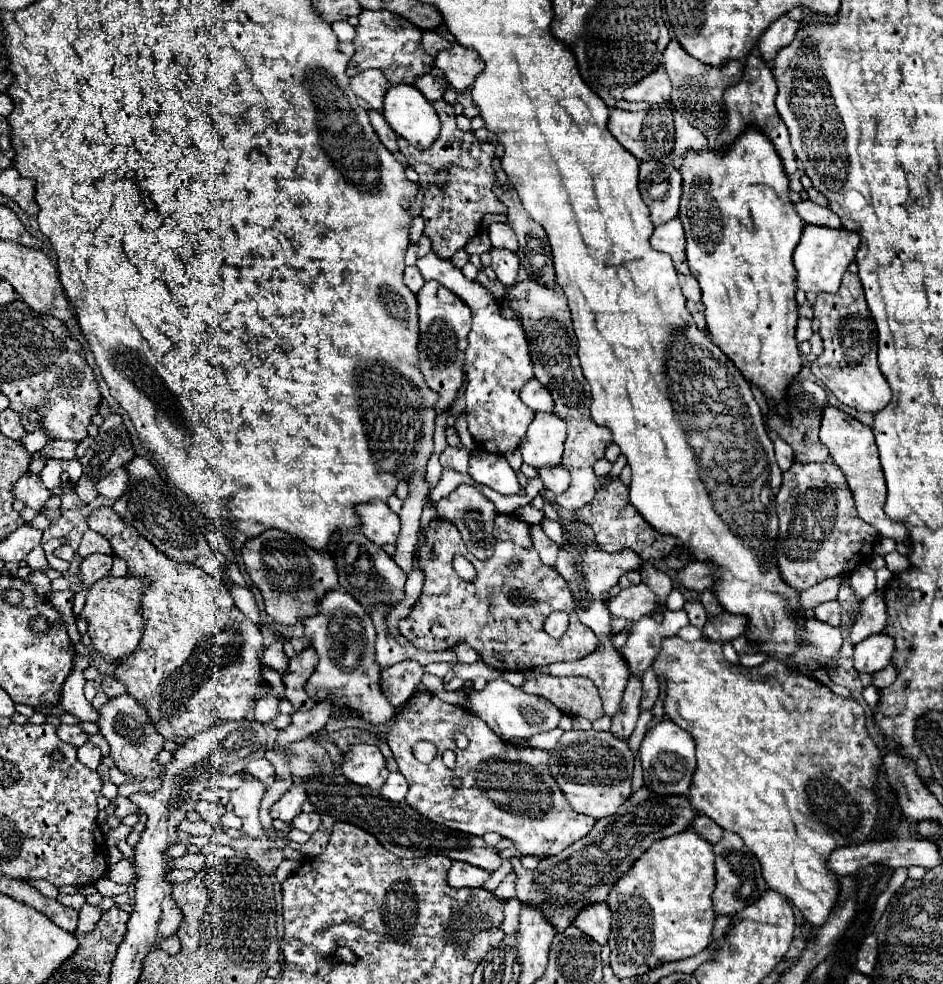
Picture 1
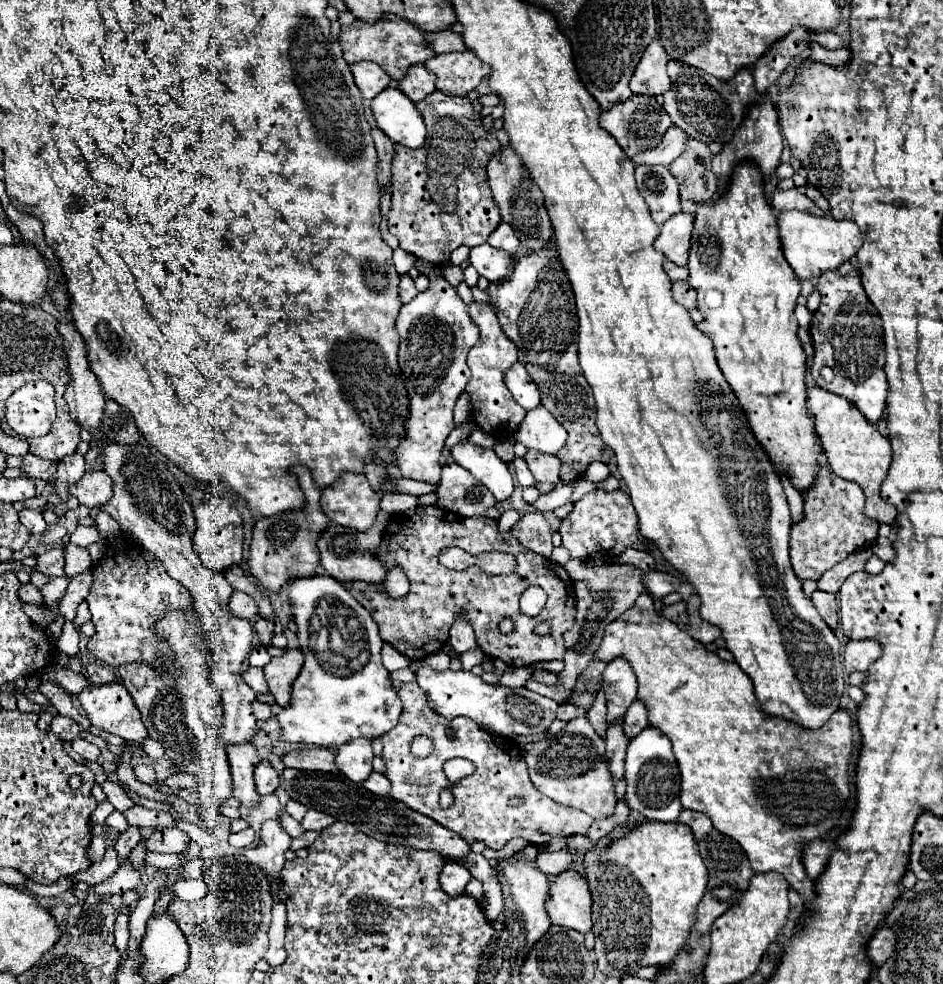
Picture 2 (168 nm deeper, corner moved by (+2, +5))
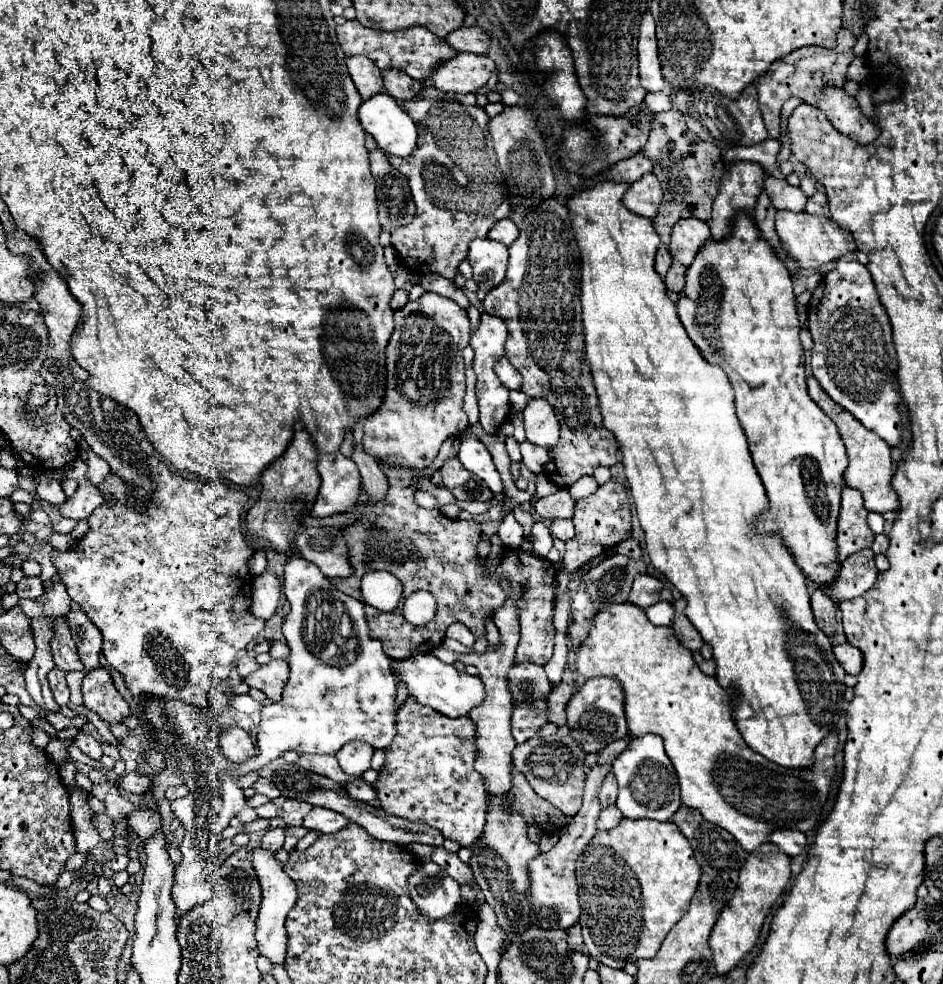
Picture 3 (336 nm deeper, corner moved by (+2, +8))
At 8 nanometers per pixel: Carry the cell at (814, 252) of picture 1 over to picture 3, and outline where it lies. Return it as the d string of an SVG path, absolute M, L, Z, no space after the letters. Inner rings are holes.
M778 211L776 213L776 233L782 241L782 249L786 249L786 253L790 253L790 257L794 257L794 261L796 261L796 265L800 265L800 269L820 269L820 267L832 263L834 259L842 257L842 253L856 251L854 237L848 229L840 227L830 217L810 215L806 211L804 213Z

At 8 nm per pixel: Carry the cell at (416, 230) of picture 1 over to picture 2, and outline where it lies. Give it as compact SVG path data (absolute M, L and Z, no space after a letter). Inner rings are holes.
M398 247L393 251L393 264L396 272L402 276L415 267L415 256Z

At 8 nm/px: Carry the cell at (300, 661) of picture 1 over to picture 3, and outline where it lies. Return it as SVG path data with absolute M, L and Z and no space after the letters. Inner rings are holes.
M272 659L270 663L262 665L258 671L250 673L244 679L244 683L264 691L270 701L280 701L282 699L282 689L286 685L288 671L290 671L290 667L288 667L286 659Z

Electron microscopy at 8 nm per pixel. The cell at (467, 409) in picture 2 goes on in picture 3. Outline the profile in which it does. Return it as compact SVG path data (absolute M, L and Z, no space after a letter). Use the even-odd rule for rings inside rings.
M468 431L466 435L462 435L462 445L460 445L458 459L468 471L478 475L490 487L492 493L502 493L504 491L502 477L494 467L490 451L486 449L486 445L474 433Z

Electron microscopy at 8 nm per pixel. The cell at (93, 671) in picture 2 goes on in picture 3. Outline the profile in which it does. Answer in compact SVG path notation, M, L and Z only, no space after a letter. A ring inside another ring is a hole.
M70 611L66 617L70 623L74 643L78 645L84 669L86 671L98 669L100 667L98 655L100 655L100 645L102 645L102 633L98 633L98 627L82 611Z

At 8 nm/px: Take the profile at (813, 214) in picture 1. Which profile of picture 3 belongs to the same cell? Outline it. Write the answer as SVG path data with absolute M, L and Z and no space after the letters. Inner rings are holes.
M776 177L766 179L764 187L766 187L766 193L768 193L768 197L770 197L770 201L772 201L772 205L774 205L776 209L804 211L806 195L802 193L800 187L794 187L794 185L790 185L788 181L776 179Z

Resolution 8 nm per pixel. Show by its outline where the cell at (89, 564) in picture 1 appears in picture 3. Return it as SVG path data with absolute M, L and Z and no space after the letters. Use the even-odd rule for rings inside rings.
M62 579L50 581L50 589L46 589L38 599L34 601L20 601L22 613L32 619L38 615L52 615L52 617L64 617L70 613L70 595L66 593L66 585Z

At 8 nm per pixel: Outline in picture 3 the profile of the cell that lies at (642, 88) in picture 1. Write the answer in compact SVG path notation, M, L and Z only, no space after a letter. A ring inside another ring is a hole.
M650 13L644 15L638 35L638 65L640 65L640 85L652 93L666 89L666 79L662 77L662 65L656 45L656 23Z

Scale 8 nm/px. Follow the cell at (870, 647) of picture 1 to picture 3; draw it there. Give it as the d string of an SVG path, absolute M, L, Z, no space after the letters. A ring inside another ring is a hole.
M840 643L834 647L834 655L840 661L840 665L844 667L846 673L858 675L862 669L862 651L850 643Z

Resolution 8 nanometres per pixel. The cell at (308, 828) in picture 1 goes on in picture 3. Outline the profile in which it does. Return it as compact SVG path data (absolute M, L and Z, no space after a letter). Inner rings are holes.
M312 807L312 811L304 817L302 825L306 829L318 831L318 833L336 833L336 831L344 829L348 823L350 821L344 815L340 815L340 813L332 811L332 809L316 809L316 807Z

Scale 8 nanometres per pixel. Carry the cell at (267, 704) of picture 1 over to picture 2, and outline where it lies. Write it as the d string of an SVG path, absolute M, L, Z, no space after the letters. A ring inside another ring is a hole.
M246 668L246 672L242 674L242 678L256 690L256 692L268 692L266 688L266 680L262 678L262 668Z

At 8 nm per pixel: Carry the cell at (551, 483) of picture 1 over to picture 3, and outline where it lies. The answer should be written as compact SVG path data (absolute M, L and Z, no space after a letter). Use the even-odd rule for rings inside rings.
M530 441L520 443L520 451L522 451L522 463L536 475L544 473L544 465L550 461L550 453Z

